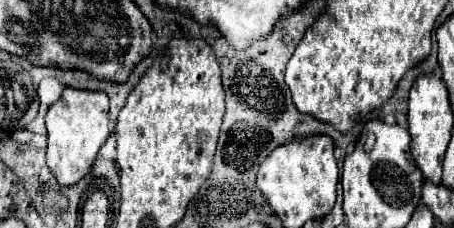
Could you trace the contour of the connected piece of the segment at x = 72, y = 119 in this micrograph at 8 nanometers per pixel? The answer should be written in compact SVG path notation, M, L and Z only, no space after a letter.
M65 87L59 101L49 107L45 121L49 133L47 165L59 185L77 185L89 173L97 151L109 137L109 97L103 91Z

